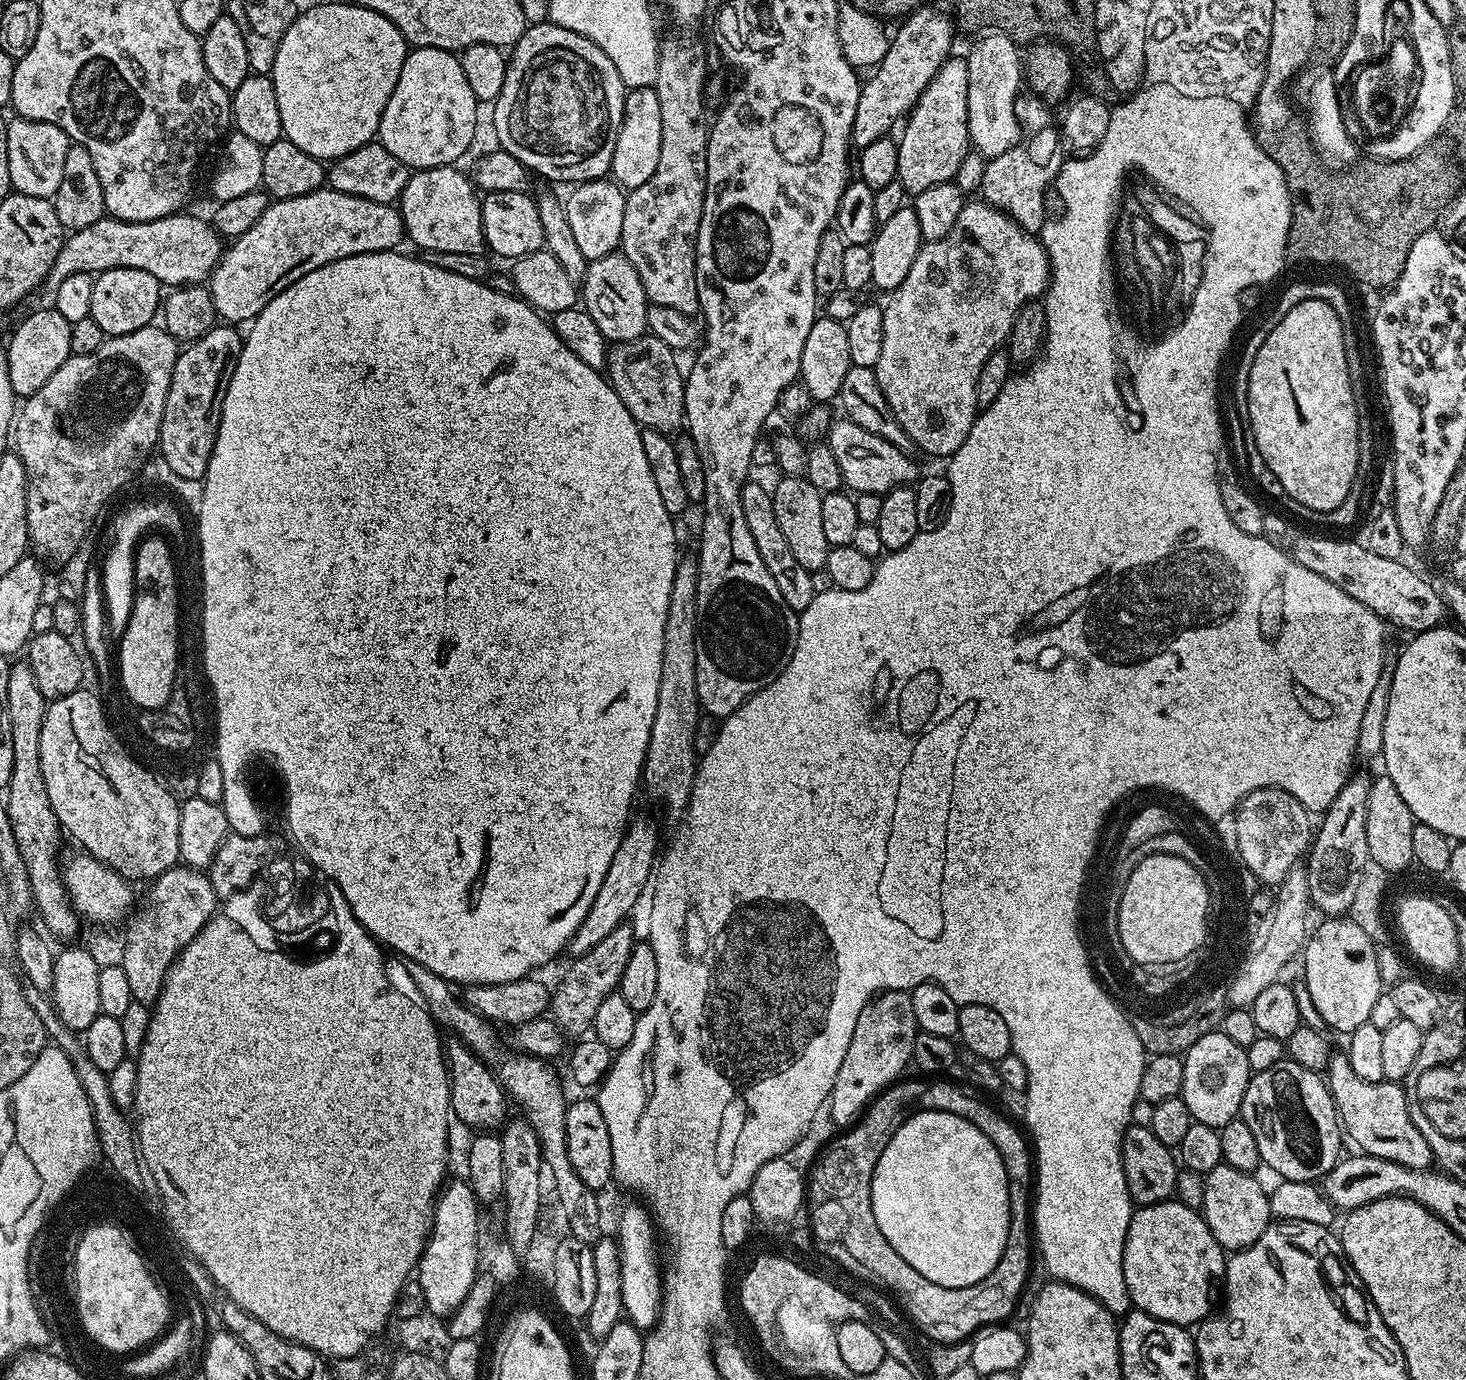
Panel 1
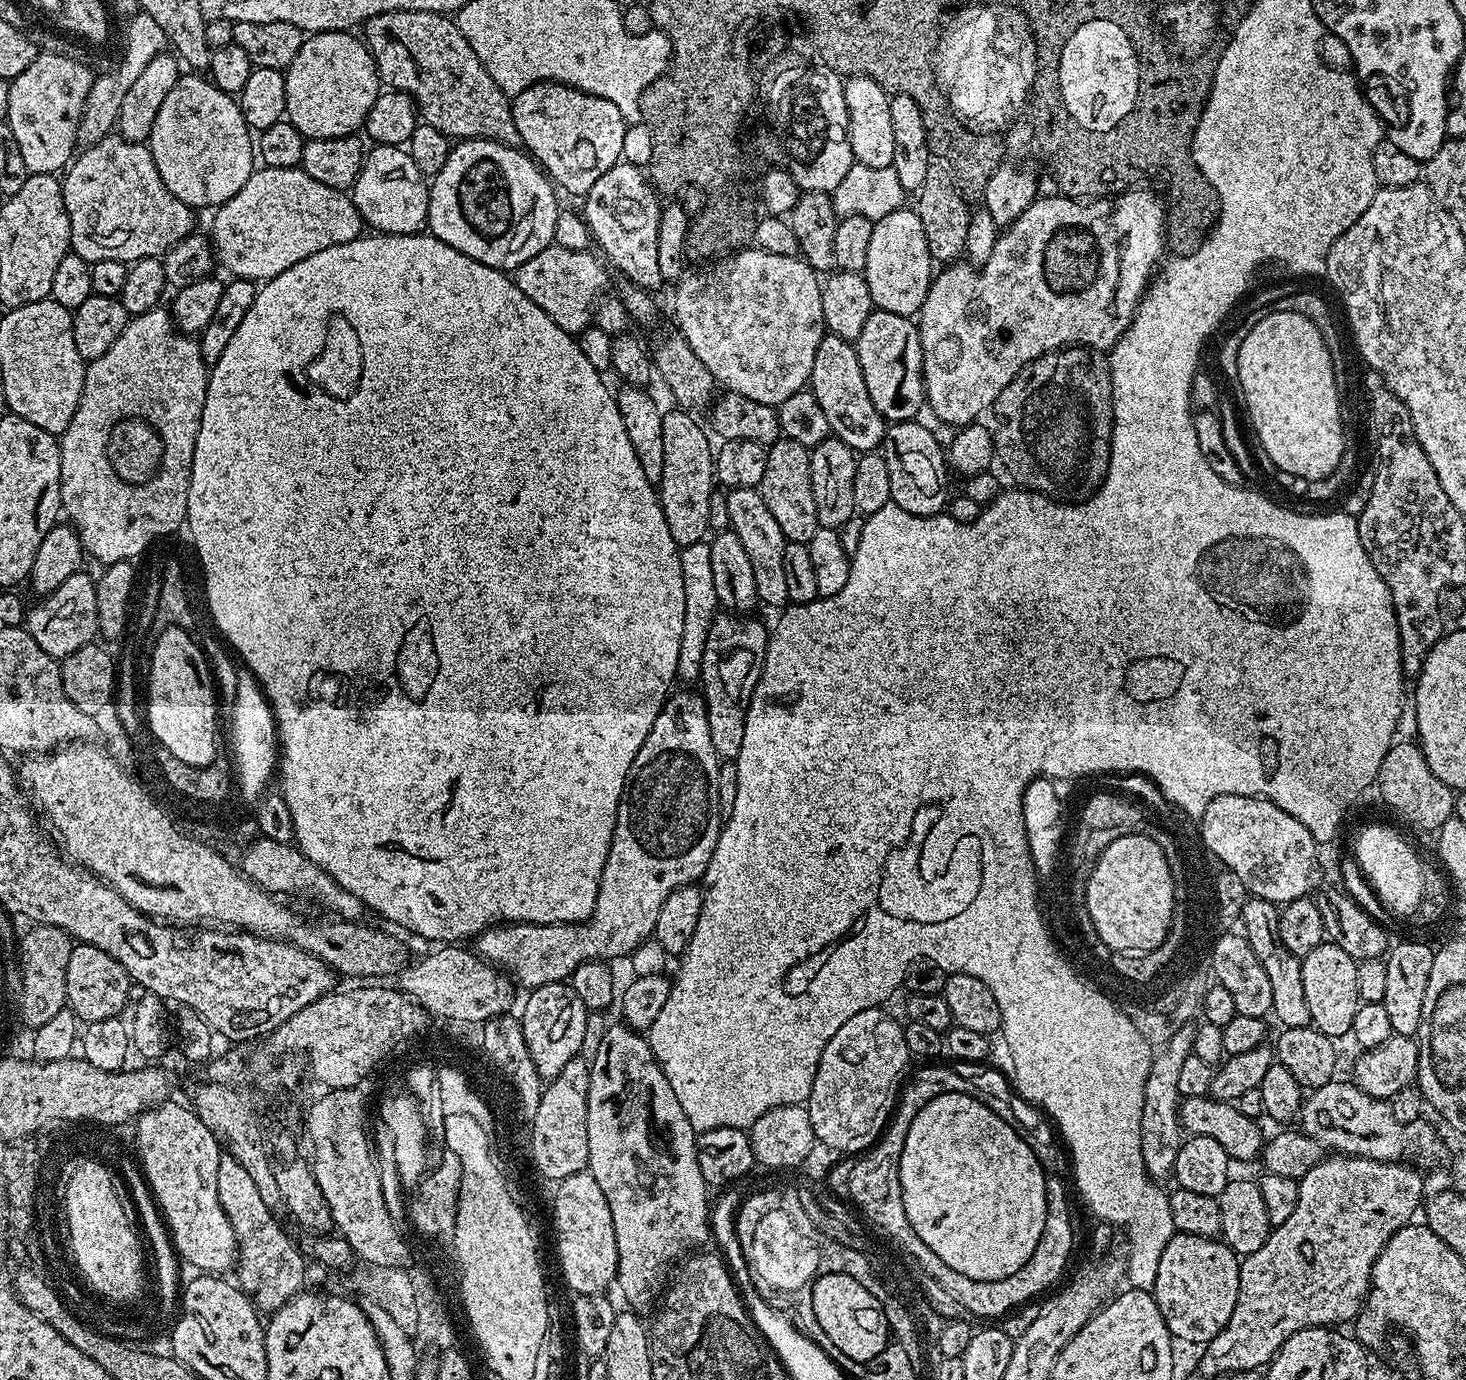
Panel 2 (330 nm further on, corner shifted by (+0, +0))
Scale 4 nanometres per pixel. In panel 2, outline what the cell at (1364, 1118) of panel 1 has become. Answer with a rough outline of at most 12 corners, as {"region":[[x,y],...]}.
{"region":[[1248,898],[1239,923],[1270,978],[1271,1015],[1312,1023],[1301,957],[1286,950],[1280,908]]}

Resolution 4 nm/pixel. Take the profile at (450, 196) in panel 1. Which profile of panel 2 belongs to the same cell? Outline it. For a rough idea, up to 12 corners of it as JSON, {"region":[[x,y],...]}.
{"region":[[373,143],[350,195],[369,229],[423,233],[429,181],[408,150]]}

